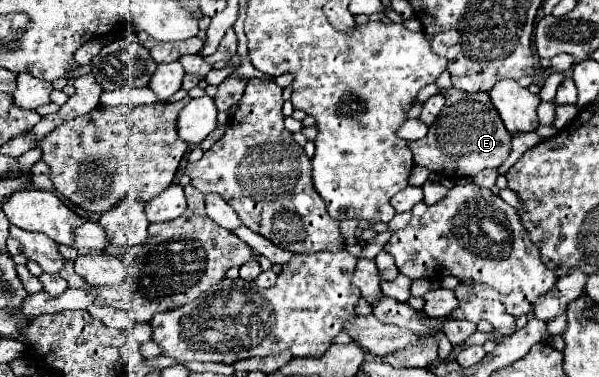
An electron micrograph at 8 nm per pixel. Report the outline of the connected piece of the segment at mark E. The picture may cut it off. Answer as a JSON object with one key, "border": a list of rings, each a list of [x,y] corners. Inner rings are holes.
{"border":[[[457,88],[443,90],[441,94],[445,96],[443,112],[429,126],[423,140],[411,142],[413,162],[449,178],[477,176],[485,168],[499,168],[511,152],[511,134],[499,120],[499,112],[495,112],[489,94],[467,94]]]}

